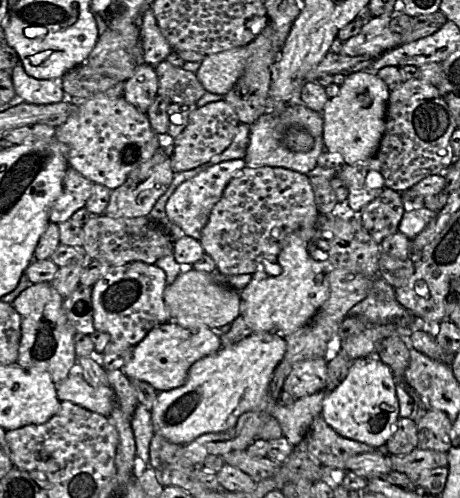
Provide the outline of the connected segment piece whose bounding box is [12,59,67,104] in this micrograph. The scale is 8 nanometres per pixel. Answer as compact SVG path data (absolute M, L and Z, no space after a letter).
M20 59L12 70L12 82L16 97L23 102L52 104L67 98L62 88L61 78L36 79L29 76Z

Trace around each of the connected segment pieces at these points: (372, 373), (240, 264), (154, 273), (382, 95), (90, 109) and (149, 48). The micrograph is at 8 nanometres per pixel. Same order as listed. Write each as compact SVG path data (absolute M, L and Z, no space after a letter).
M377 357L352 361L346 378L322 402L321 416L340 436L383 448L399 418L397 379L388 365Z
M247 166L238 172L225 187L221 199L214 205L209 216L209 220L202 230L200 243L205 251L209 254L216 262L216 272L224 276L233 276L240 274L251 274L253 275L257 270L264 270L261 264L265 261L277 261L278 255L281 251L283 241L289 234L297 234L305 241L309 241L315 234L316 224L320 213L318 211L315 196L309 177L306 174L296 172L290 169L282 167L271 167L271 166L258 166L250 167Z
M130 262L111 266L92 286L93 324L110 335L111 342L135 346L155 327L171 322L164 302L166 274L155 264Z
M351 73L340 85L339 93L330 98L322 112L325 150L339 154L346 164L366 162L378 151L385 132L386 110L390 95L386 83L377 73Z
M96 94L88 99L75 101L79 103L76 111L65 123L56 127L55 137L66 147L69 166L91 182L113 190L126 181L132 170L148 161L157 150L162 148L162 137L154 132L146 113L128 103L123 96Z
M151 7L143 13L139 32L143 63L155 67L173 51L163 36Z

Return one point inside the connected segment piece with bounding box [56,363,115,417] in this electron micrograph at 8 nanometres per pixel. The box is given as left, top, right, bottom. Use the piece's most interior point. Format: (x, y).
(75, 389)

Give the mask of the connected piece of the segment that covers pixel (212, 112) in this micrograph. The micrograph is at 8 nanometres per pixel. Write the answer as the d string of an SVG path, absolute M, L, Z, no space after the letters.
M225 100L209 102L196 108L187 126L171 142L171 167L174 173L197 168L222 153L232 142L240 122L233 107Z

